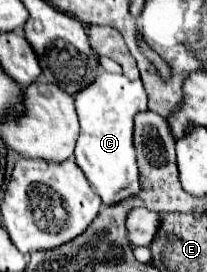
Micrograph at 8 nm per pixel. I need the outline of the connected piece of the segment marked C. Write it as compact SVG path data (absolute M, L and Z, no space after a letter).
M101 72L89 86L75 94L81 134L75 146L75 162L97 190L105 206L111 206L139 190L139 170L133 148L133 116L147 110L147 94L141 80L127 80L121 74Z

